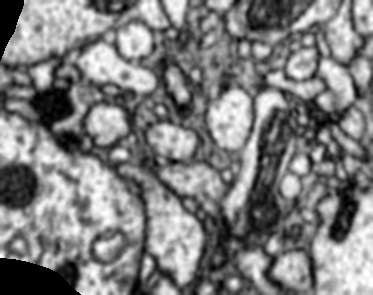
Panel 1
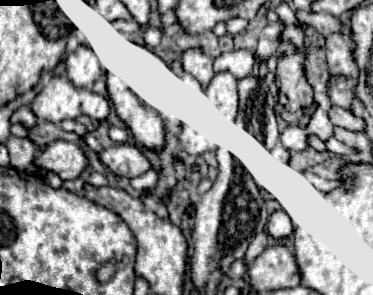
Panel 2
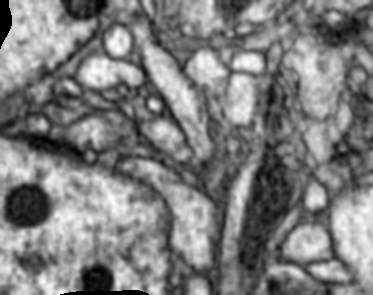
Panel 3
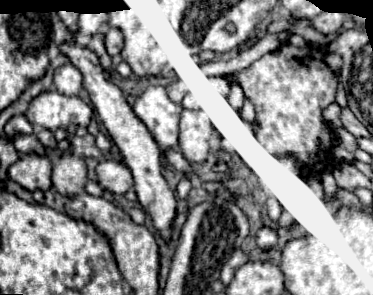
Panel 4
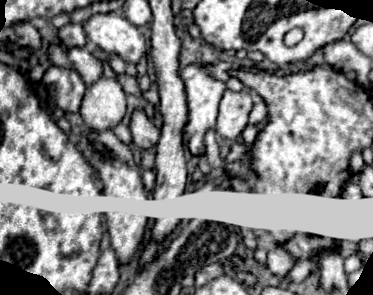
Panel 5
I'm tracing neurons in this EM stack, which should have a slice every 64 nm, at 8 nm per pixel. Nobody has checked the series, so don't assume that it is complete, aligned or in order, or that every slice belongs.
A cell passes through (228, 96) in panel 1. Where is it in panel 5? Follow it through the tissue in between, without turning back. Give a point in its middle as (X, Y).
(231, 121)

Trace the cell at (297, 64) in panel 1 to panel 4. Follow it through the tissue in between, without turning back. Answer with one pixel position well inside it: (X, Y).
(236, 99)

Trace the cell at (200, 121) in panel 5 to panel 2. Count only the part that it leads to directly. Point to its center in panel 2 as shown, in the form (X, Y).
(195, 63)

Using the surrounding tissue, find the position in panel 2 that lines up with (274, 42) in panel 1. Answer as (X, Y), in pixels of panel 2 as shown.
(246, 12)

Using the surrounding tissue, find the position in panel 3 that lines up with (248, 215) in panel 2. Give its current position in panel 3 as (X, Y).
(284, 187)

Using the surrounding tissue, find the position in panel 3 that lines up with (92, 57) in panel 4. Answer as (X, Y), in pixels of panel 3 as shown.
(142, 20)

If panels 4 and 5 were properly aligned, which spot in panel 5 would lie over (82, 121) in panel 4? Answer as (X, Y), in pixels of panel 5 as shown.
(133, 55)

